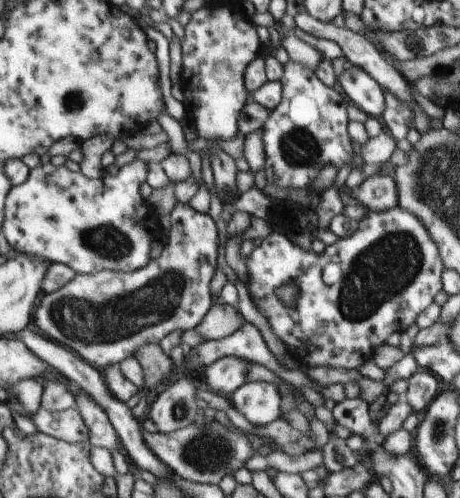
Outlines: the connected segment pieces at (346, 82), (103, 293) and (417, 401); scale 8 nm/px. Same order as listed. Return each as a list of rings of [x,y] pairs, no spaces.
[[[346,65],[345,71],[338,77],[345,93],[356,103],[358,109],[364,111],[367,116],[380,118],[385,110],[384,92],[380,86],[364,71],[359,70],[356,65]]]
[[[178,202],[171,213],[171,237],[160,258],[134,273],[106,270],[98,274],[78,273],[68,286],[45,295],[37,308],[35,322],[47,337],[66,345],[104,373],[113,365],[120,365],[136,356],[144,346],[160,344],[176,330],[188,331],[202,325],[214,309],[212,280],[220,269],[220,230],[216,220],[192,206]]]
[[[417,370],[417,372],[408,380],[408,391],[403,395],[412,406],[413,411],[421,417],[427,407],[438,396],[438,382],[436,378],[425,370]]]

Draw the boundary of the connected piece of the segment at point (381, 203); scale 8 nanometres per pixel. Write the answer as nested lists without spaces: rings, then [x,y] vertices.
[[[373,175],[362,181],[356,189],[350,190],[344,186],[340,190],[375,212],[391,210],[397,207],[399,202],[398,188],[393,176]]]

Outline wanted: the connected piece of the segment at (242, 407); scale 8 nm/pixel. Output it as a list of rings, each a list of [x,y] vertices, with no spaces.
[[[250,382],[231,397],[232,404],[254,425],[283,419],[283,397],[278,384]]]

